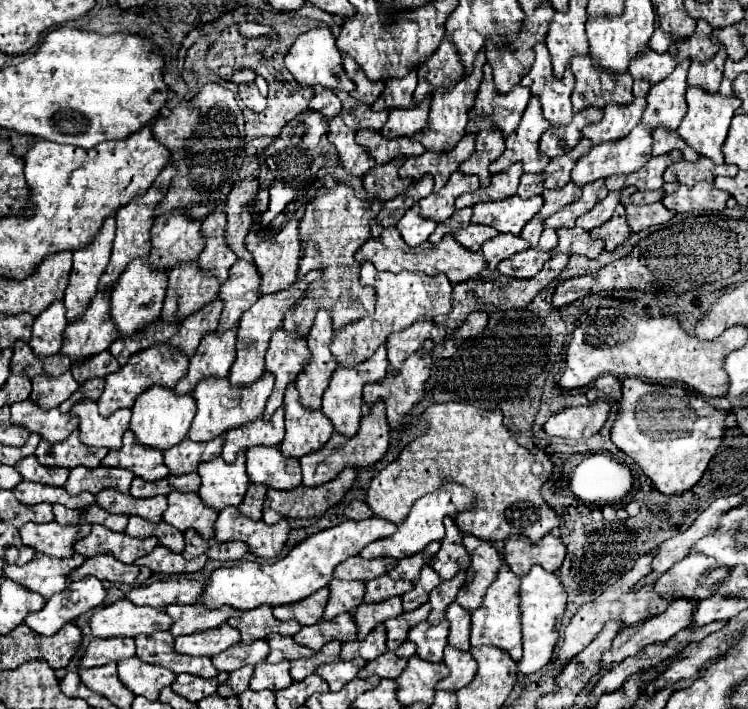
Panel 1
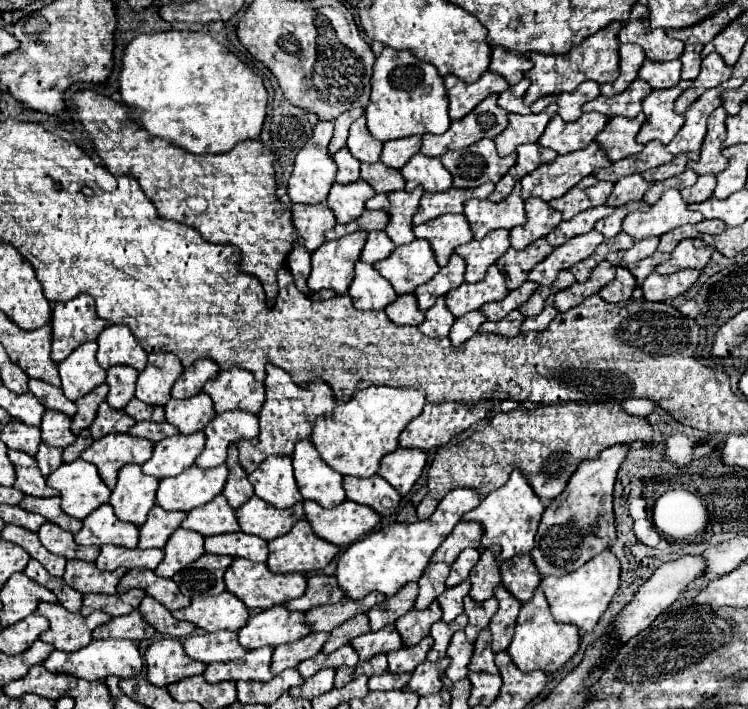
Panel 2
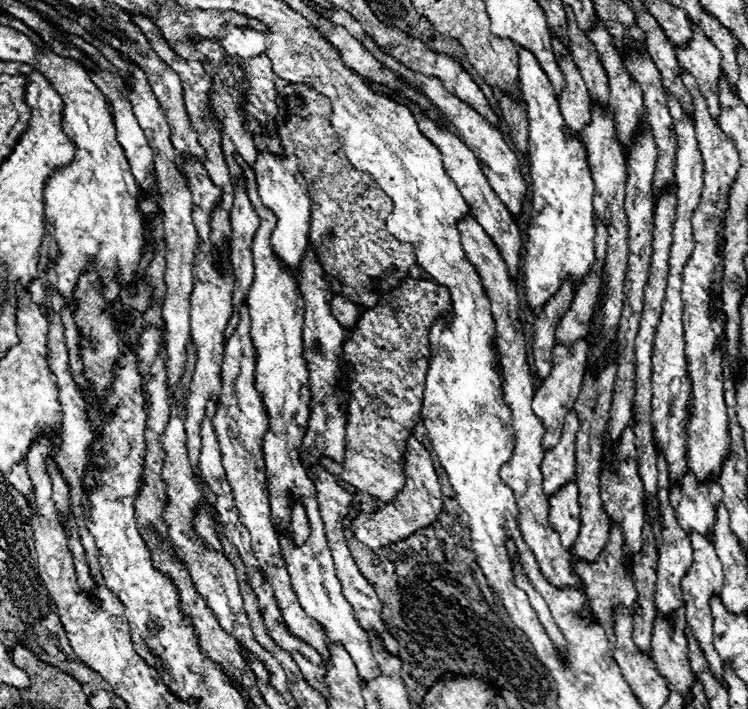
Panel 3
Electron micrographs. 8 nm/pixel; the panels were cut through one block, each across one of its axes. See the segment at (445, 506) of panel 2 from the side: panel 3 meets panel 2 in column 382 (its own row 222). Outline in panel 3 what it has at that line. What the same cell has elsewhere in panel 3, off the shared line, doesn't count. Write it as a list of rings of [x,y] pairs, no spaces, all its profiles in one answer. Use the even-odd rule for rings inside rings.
[[[518,50],[518,70],[520,70],[520,90],[526,102],[526,118],[530,124],[528,136],[528,156],[530,156],[530,178],[532,178],[532,198],[530,198],[530,220],[528,220],[528,240],[524,256],[524,298],[530,310],[542,308],[548,298],[552,298],[562,282],[568,278],[580,282],[594,264],[594,182],[586,162],[584,144],[570,136],[564,118],[558,108],[556,94],[538,60],[528,50]]]

